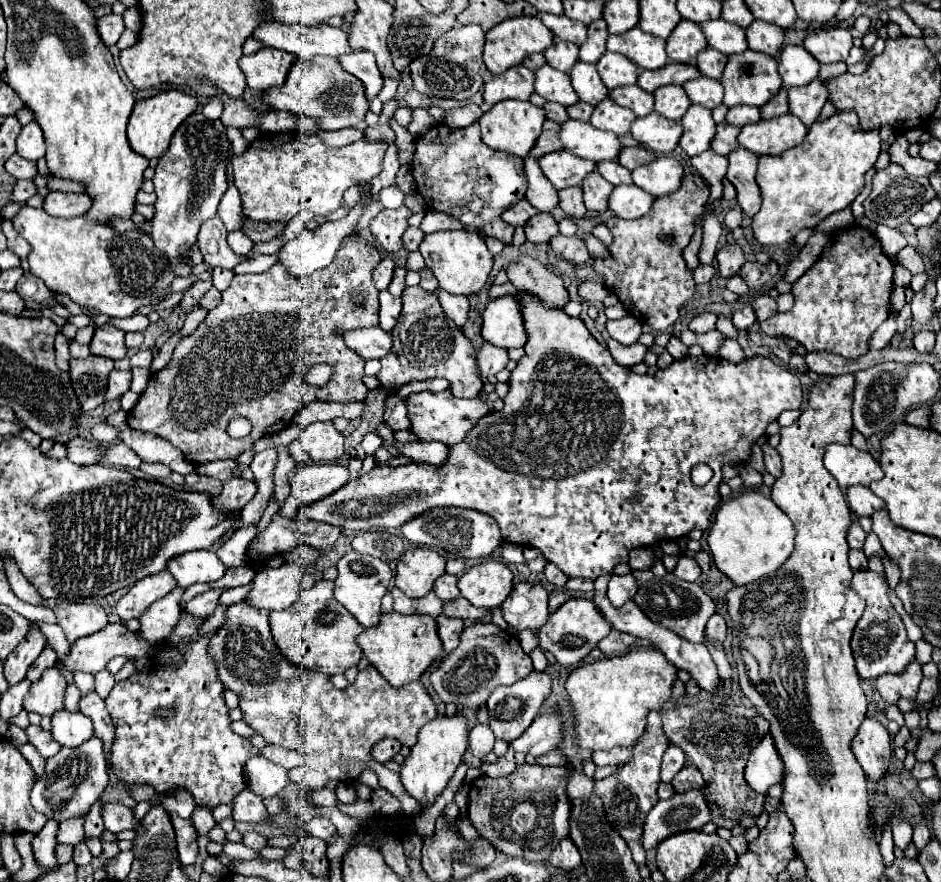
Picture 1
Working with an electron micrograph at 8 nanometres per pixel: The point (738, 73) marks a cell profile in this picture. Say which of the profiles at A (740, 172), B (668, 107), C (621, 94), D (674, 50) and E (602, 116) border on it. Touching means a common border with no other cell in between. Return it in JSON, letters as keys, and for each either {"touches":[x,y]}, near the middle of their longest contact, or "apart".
{"A":"apart","B":"apart","C":"apart","D":"apart","E":"apart"}

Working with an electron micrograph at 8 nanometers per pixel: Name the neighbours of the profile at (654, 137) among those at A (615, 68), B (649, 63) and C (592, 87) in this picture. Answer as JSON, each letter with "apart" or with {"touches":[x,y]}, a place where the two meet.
{"A":"apart","B":"apart","C":"apart"}

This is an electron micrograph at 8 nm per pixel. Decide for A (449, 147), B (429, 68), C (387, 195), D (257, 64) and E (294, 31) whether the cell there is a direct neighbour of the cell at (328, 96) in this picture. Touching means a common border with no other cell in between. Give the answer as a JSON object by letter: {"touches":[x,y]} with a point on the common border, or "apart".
{"A":"apart","B":"apart","C":"apart","D":{"touches":[284,81]},"E":{"touches":[316,56]}}

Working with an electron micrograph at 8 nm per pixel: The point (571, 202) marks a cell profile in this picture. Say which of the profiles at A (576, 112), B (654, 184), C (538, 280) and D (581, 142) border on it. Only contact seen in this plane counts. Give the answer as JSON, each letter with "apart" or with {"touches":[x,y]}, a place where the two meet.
{"A":"apart","B":"apart","C":"apart","D":"apart"}

